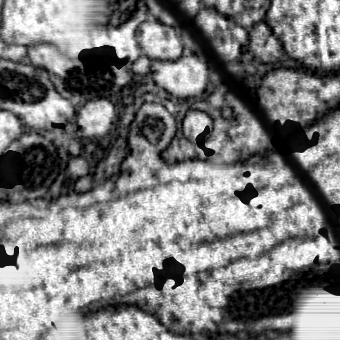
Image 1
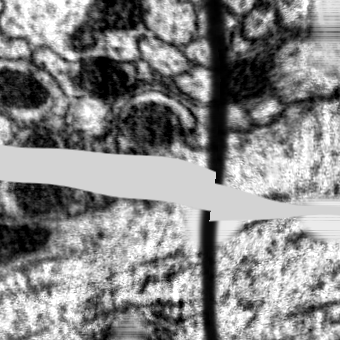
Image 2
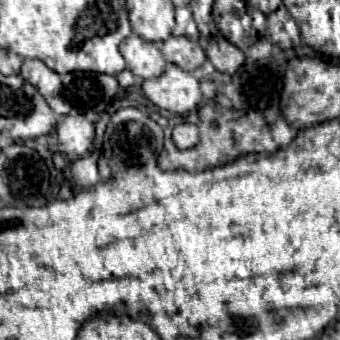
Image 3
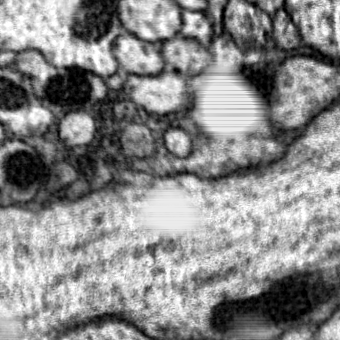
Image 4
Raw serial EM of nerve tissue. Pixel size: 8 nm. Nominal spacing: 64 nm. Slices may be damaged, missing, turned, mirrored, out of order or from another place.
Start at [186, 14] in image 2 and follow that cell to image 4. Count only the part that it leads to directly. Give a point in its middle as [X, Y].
[145, 13]

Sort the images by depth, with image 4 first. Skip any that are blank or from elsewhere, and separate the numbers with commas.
4, 1, 3, 2

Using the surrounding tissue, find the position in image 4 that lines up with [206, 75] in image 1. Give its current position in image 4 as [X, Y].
[188, 93]

